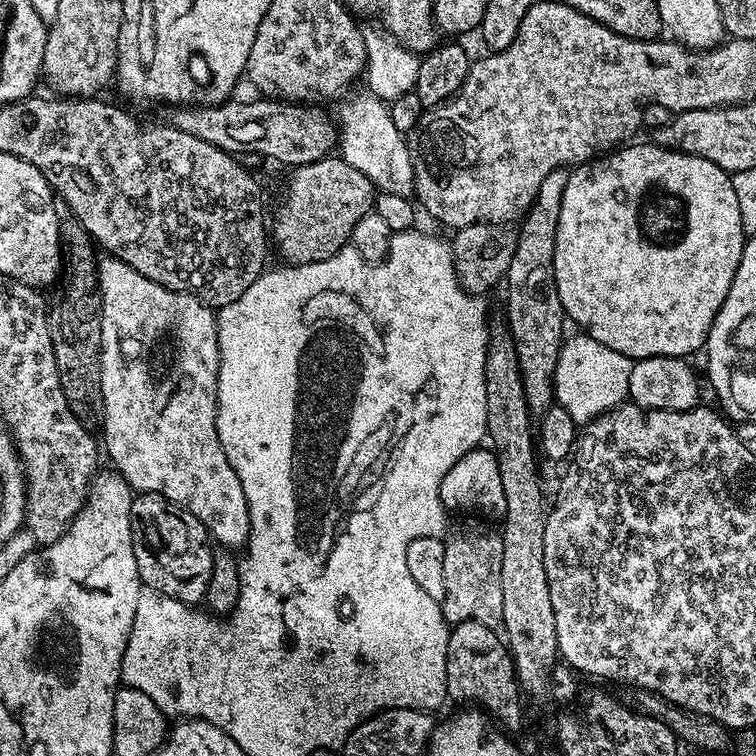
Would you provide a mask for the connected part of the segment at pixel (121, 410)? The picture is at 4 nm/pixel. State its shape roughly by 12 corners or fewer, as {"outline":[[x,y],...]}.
{"outline":[[105,255],[102,448],[228,550],[216,312]]}

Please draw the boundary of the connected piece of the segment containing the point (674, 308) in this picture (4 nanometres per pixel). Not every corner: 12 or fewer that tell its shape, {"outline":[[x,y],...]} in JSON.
{"outline":[[655,142],[568,172],[565,317],[688,358],[746,239],[732,176]]}

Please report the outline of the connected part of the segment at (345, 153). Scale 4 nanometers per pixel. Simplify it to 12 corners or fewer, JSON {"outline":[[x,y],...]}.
{"outline":[[371,92],[340,108],[339,155],[377,191],[415,191],[411,147]]}

